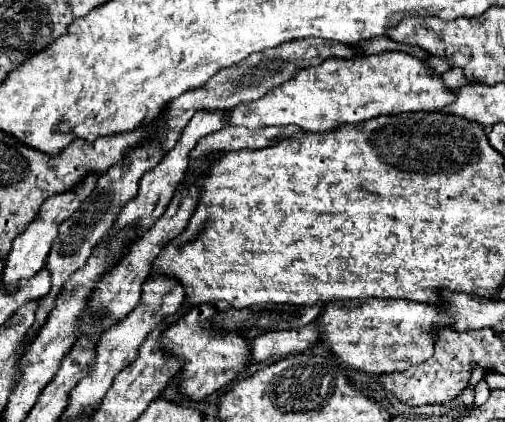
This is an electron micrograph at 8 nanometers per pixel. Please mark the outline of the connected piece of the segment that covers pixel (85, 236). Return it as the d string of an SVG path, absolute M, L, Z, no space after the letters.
M150 138L150 142L148 142L146 146L140 146L140 148L130 150L128 156L124 158L124 162L112 166L112 170L108 170L106 174L100 176L100 180L96 182L96 190L94 190L92 196L80 206L80 210L78 210L76 214L72 214L66 222L62 222L62 226L60 226L60 234L62 234L62 236L54 240L52 250L50 250L50 254L48 254L48 258L46 258L46 268L48 268L50 278L52 278L52 290L50 290L44 298L40 298L38 310L36 310L36 322L34 322L32 330L28 332L28 336L24 338L22 346L26 346L26 344L34 338L34 334L40 330L40 326L44 326L46 316L48 316L48 312L52 310L54 298L60 294L64 280L66 280L72 272L76 272L76 268L84 266L84 262L86 262L88 256L92 254L96 242L98 242L98 240L112 228L112 224L116 222L116 216L118 216L120 208L122 208L130 198L136 196L140 178L142 178L148 170L152 170L152 168L162 160L162 156L164 156L164 152L158 148L158 144L156 144L152 138Z

